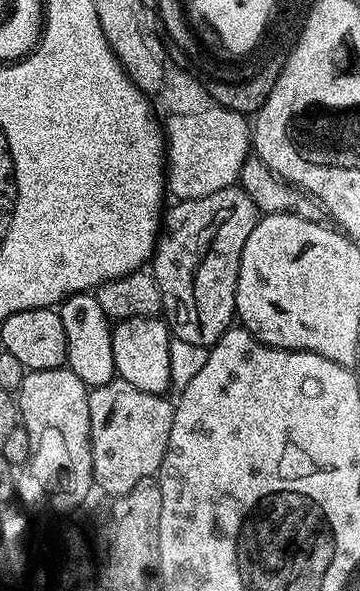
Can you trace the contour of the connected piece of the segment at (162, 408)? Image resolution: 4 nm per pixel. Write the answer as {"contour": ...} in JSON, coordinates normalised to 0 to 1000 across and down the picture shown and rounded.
{"contour":[[[328,636],[303,650],[261,655],[242,675],[261,821],[272,827],[278,822],[306,839],[328,839],[392,819],[392,812],[431,809],[447,792],[447,778],[458,778],[469,729],[481,724],[486,689],[478,675],[392,663],[392,657]]]}

